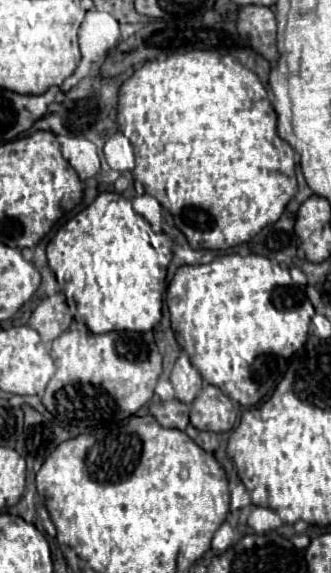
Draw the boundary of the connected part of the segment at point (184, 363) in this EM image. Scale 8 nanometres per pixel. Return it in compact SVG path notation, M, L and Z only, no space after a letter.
M181 353L181 357L175 361L175 367L171 371L171 383L175 389L175 397L183 403L191 403L201 391L201 375L191 365L187 353Z

